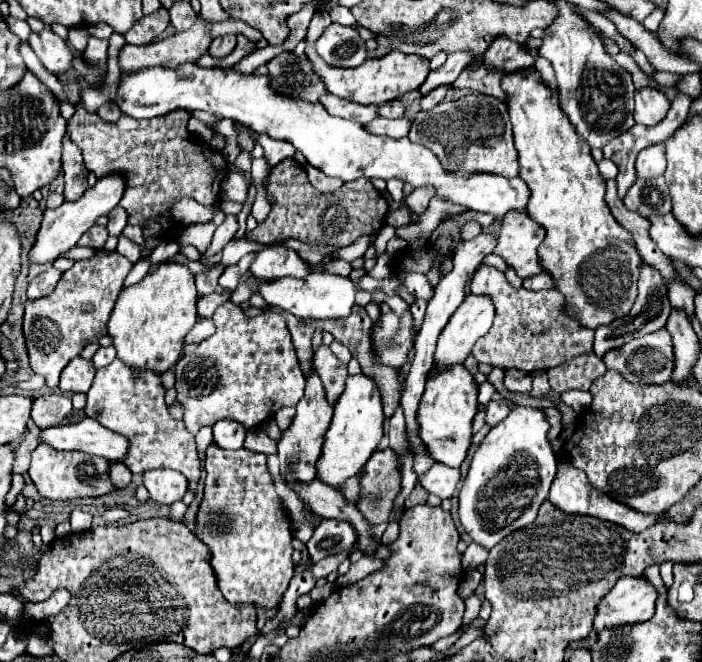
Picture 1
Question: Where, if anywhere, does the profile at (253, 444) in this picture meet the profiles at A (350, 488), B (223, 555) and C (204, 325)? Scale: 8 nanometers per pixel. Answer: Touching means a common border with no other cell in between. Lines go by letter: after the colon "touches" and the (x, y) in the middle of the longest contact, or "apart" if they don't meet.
A: apart
B: touches (254, 451)
C: apart

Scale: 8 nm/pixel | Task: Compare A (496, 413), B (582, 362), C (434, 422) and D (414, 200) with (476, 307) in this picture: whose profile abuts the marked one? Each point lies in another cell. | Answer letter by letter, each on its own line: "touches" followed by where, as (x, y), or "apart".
A: apart
B: apart
C: touches (444, 370)
D: apart

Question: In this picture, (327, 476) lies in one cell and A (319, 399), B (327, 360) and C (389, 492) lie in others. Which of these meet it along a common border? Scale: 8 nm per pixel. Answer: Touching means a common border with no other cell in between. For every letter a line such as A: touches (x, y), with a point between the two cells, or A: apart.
A: touches (323, 441)
B: touches (342, 392)
C: touches (366, 462)

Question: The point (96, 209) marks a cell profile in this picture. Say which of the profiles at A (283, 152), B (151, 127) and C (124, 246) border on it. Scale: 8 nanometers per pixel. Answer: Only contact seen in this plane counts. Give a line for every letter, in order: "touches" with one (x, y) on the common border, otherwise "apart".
A: apart
B: touches (124, 182)
C: apart

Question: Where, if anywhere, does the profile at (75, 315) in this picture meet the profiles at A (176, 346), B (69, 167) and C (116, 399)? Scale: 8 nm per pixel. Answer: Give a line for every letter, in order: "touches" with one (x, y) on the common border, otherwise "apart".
A: touches (113, 308)
B: apart
C: apart

